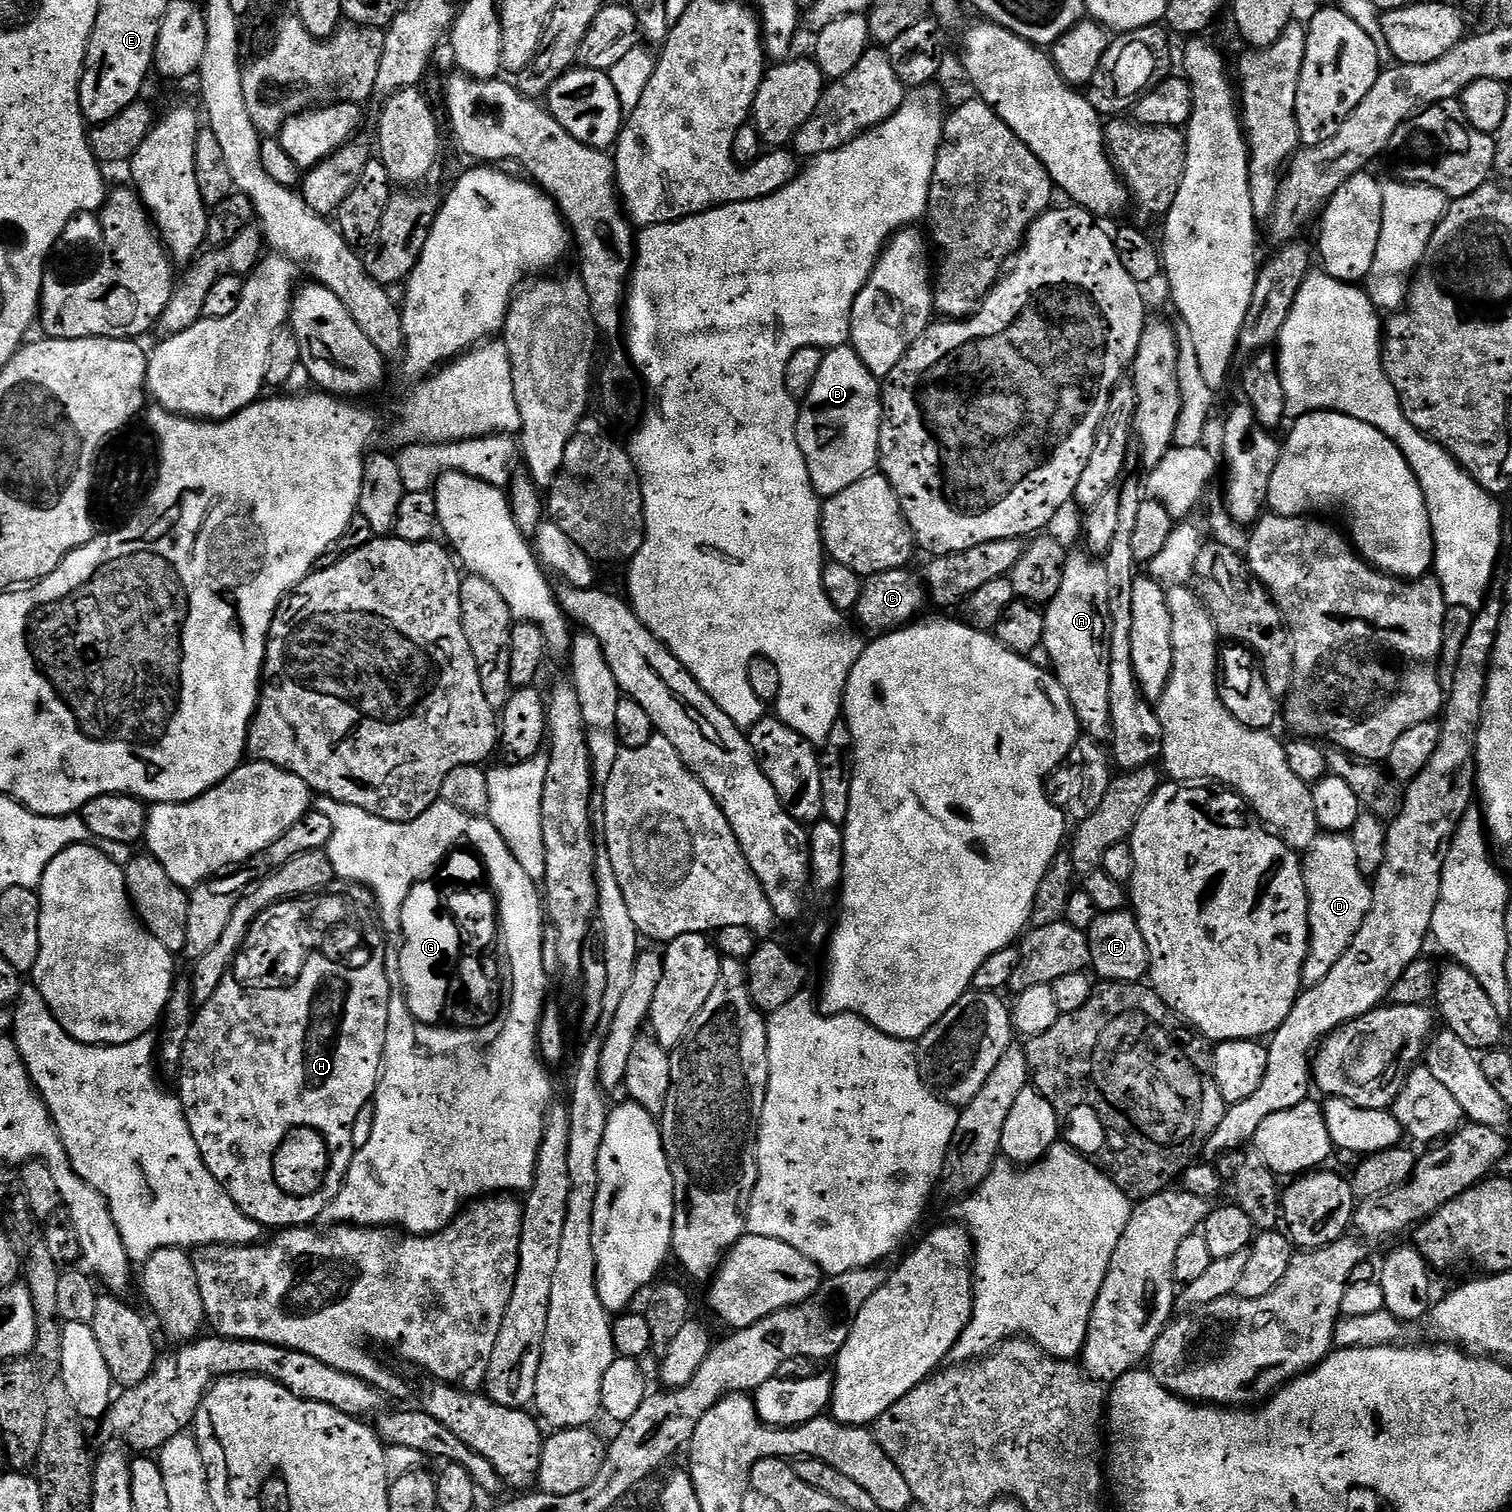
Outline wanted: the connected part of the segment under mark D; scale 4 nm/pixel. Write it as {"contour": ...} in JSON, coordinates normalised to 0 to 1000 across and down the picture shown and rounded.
{"contour":[[[892,552],[871,552],[862,567],[862,583],[865,589],[865,633],[862,637],[863,651],[874,649],[880,642],[890,631],[894,621],[901,615],[907,599],[907,585],[903,575],[898,571],[896,557]]]}

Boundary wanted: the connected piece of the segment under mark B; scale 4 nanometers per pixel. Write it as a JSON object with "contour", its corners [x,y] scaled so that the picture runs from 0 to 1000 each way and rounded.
{"contour":[[[563,229],[549,230],[545,233],[545,239],[541,245],[541,250],[538,250],[538,255],[536,255],[534,262],[528,268],[529,276],[526,280],[528,295],[534,306],[537,321],[543,329],[552,328],[560,324],[560,321],[565,321],[570,316],[577,314],[581,307],[577,304],[556,304],[571,295],[571,291],[568,288],[569,280],[581,281],[583,271],[581,265],[583,257],[581,249],[575,247],[575,245],[570,239],[570,237]]]}

